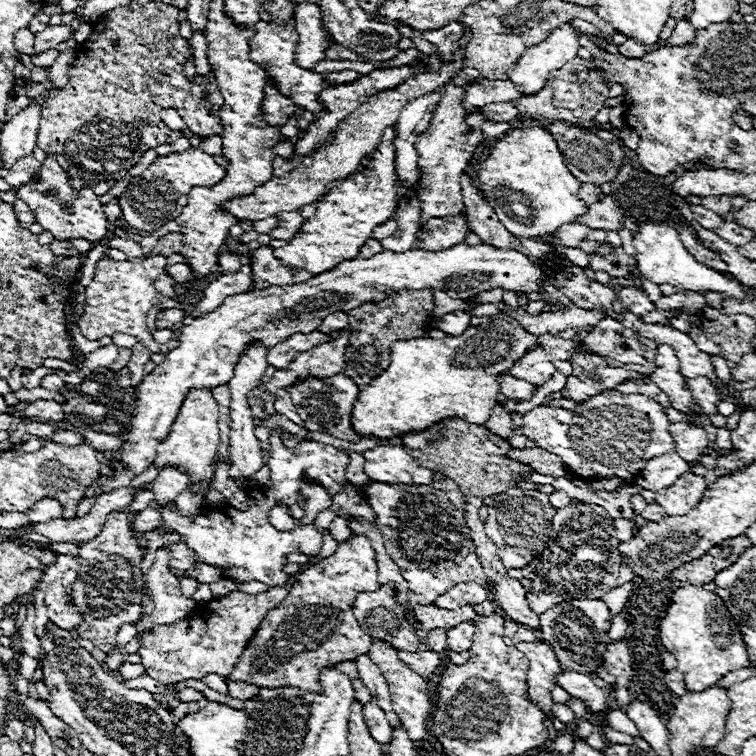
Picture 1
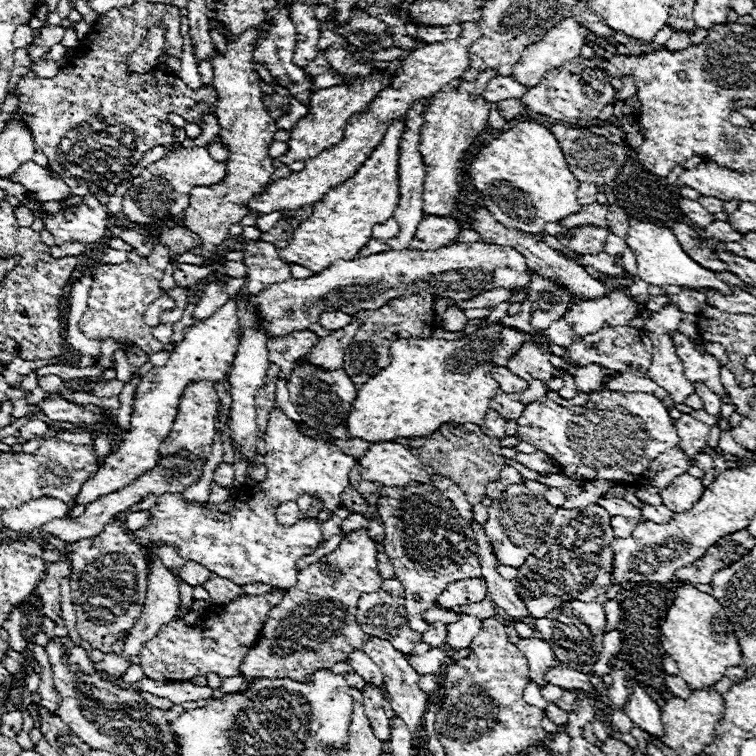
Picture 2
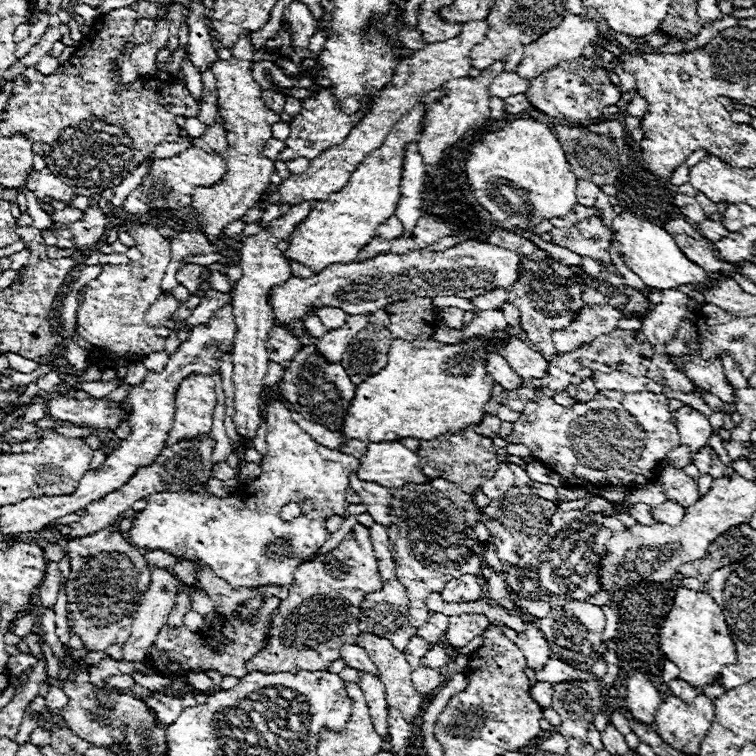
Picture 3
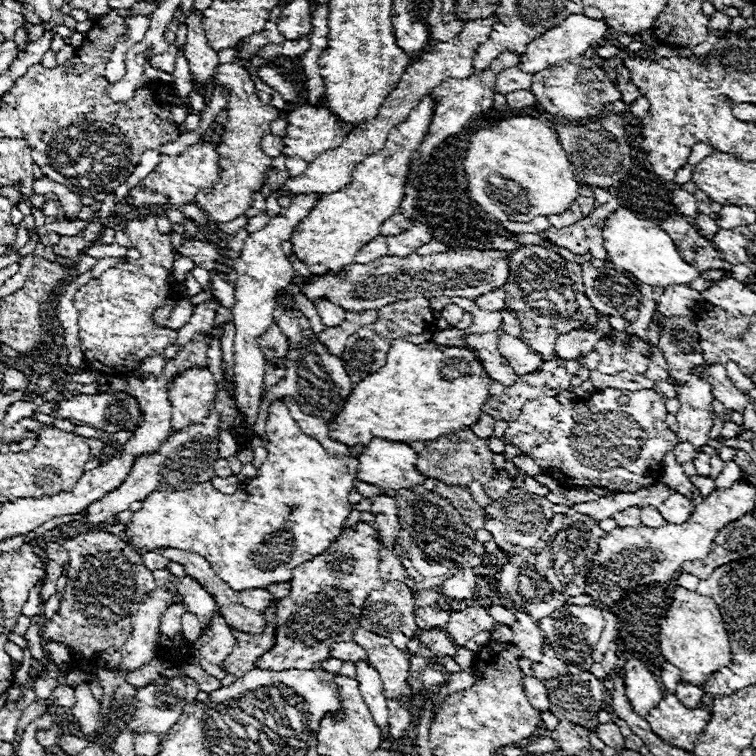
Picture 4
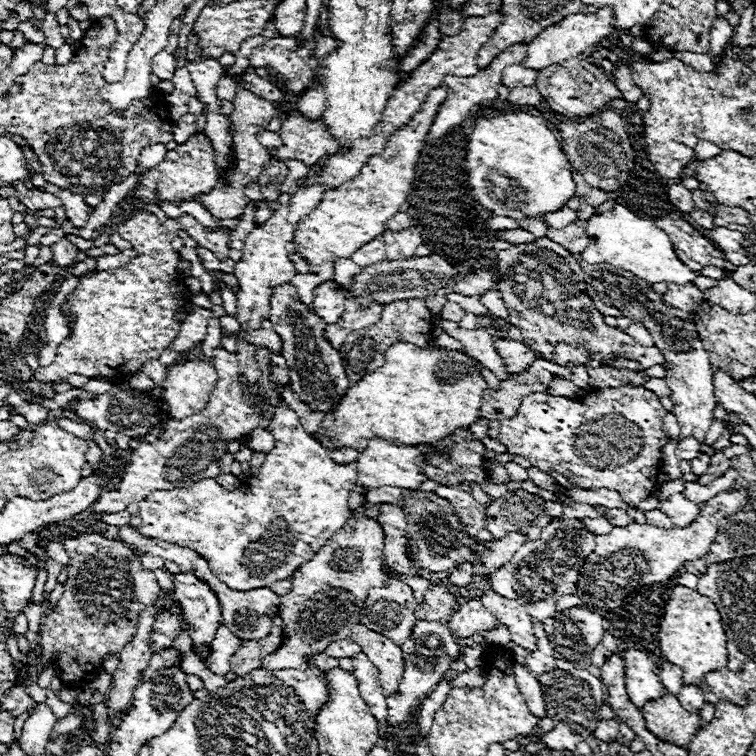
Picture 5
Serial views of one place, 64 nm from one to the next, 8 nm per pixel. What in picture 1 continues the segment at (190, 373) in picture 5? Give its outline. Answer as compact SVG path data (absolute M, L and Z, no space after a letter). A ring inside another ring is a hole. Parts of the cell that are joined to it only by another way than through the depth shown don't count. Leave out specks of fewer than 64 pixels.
M190 390L186 400L182 402L182 408L178 412L178 420L174 420L166 440L162 440L162 444L158 444L158 448L156 448L154 466L158 470L162 470L166 466L178 468L180 472L190 476L190 486L206 480L206 482L210 482L210 490L212 490L214 470L216 470L214 458L218 456L218 446L220 446L218 416L220 416L218 404L212 398L210 390Z

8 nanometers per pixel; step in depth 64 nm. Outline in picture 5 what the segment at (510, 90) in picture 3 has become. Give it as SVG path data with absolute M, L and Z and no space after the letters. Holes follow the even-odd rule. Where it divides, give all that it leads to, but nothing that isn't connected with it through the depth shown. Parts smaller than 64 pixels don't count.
M508 66L502 72L502 84L512 88L522 88L522 86L532 86L536 82L538 70L530 70L524 66Z

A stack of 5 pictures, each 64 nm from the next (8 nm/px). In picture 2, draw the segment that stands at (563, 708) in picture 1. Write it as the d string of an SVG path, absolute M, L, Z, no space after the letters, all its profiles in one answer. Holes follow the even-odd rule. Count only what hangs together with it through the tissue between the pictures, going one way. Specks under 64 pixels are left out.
M548 704L544 712L546 712L546 716L548 716L554 724L558 724L558 726L566 724L566 720L568 720L568 714L566 714L566 712L562 712L562 708L558 708L556 704Z

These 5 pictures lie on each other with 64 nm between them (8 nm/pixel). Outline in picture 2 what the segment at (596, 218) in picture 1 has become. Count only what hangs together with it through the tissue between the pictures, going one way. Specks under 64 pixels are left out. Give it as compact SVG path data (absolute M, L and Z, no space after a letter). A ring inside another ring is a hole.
M590 204L590 206L582 206L582 210L574 216L568 216L564 222L560 222L562 226L582 226L582 224L598 224L602 228L608 228L608 222L606 222L606 214L608 214L608 206L600 206L600 204Z

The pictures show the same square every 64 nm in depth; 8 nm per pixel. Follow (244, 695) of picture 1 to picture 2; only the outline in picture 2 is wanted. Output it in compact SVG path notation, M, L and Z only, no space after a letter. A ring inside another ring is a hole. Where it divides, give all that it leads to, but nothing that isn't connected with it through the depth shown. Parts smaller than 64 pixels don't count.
M234 676L222 679L222 686L219 689L224 694L234 694L234 692L244 692L248 690L248 682L243 676Z

